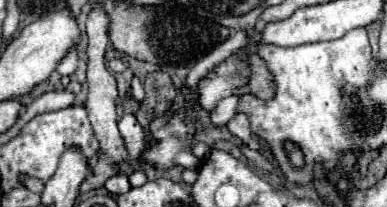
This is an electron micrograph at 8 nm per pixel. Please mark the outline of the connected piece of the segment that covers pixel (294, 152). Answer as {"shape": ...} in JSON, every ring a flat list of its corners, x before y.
{"shape":[[286,140,286,142,284,142,284,150,286,150,286,154,288,154,288,160,290,160,292,168,296,168,296,170,304,168,306,162,304,162,304,154,302,154,302,150,298,148,298,144]]}

